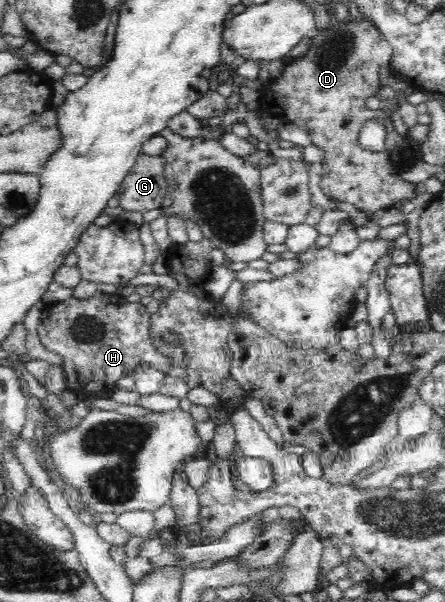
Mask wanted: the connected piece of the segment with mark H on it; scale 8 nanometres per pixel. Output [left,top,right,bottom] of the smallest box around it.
[37,292,200,402]

